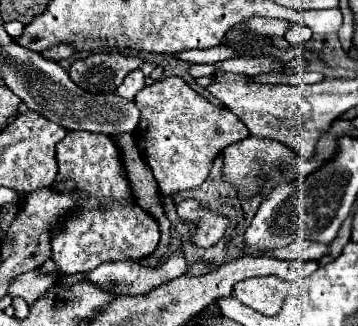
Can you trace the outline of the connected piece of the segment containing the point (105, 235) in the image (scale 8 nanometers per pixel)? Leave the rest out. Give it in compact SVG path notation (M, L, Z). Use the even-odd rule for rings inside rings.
M67 132L57 144L57 162L59 174L51 188L61 194L81 194L81 206L65 216L51 236L51 258L59 274L89 272L103 262L141 260L157 248L159 226L149 212L135 204L119 150L111 138L91 132Z

